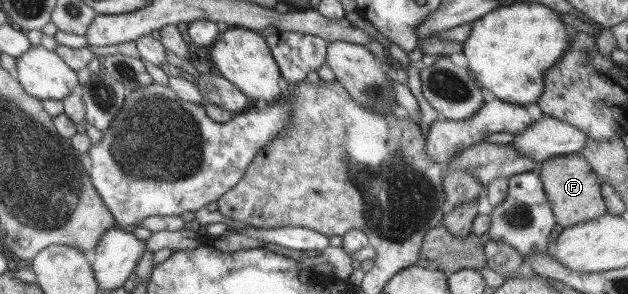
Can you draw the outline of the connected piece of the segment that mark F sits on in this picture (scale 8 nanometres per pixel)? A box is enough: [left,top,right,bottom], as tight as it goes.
[539,153,607,228]

